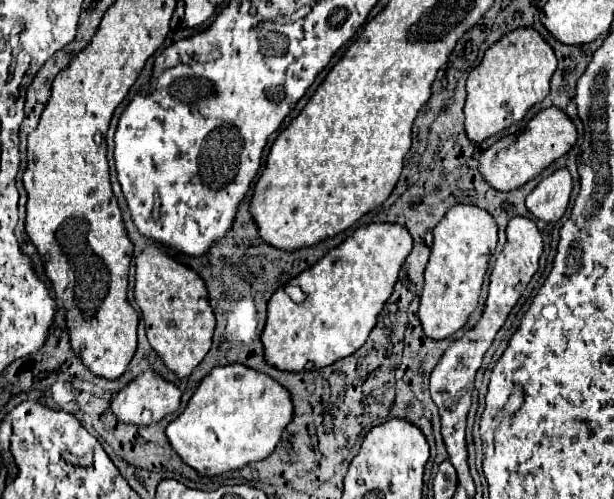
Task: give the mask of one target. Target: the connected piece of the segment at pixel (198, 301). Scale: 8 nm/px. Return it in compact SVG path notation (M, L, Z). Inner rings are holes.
M148 246L136 258L136 304L142 310L146 322L146 334L164 360L164 364L176 372L180 378L192 374L192 370L202 362L212 346L212 332L216 326L214 312L208 304L208 290L200 276L174 260L168 252L158 246Z

